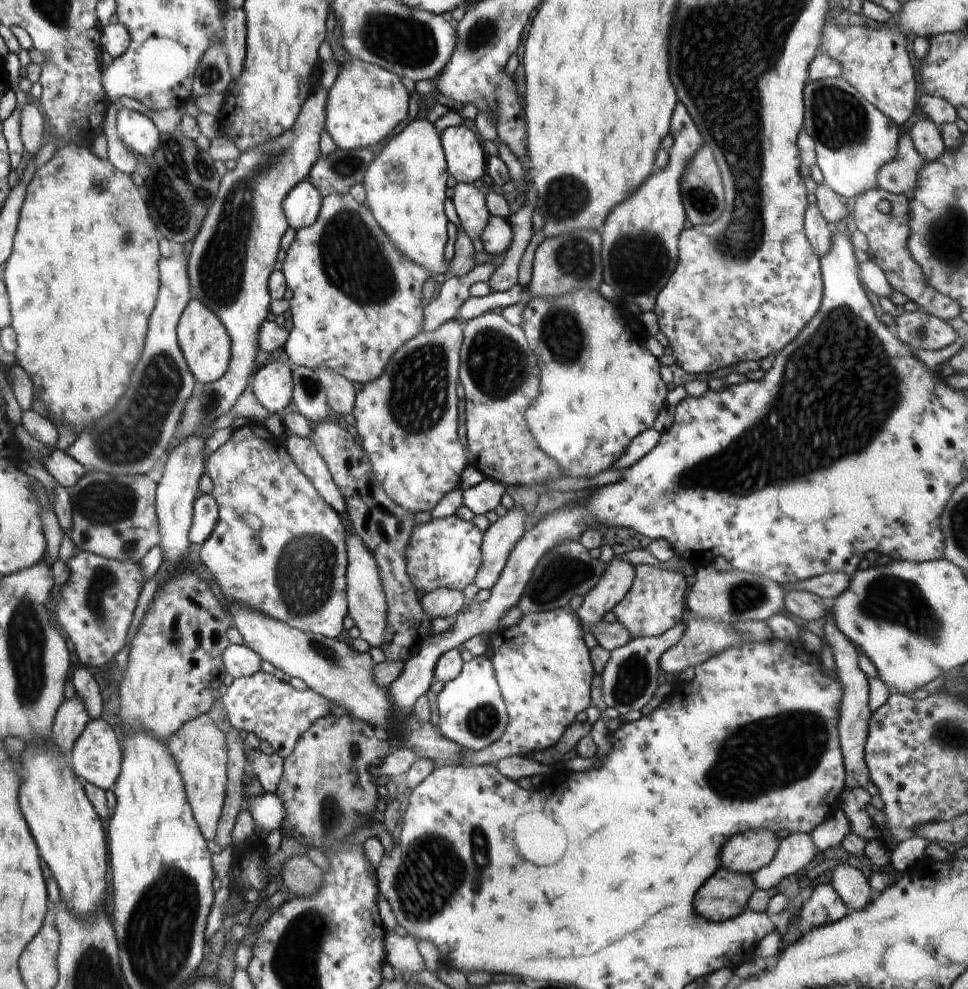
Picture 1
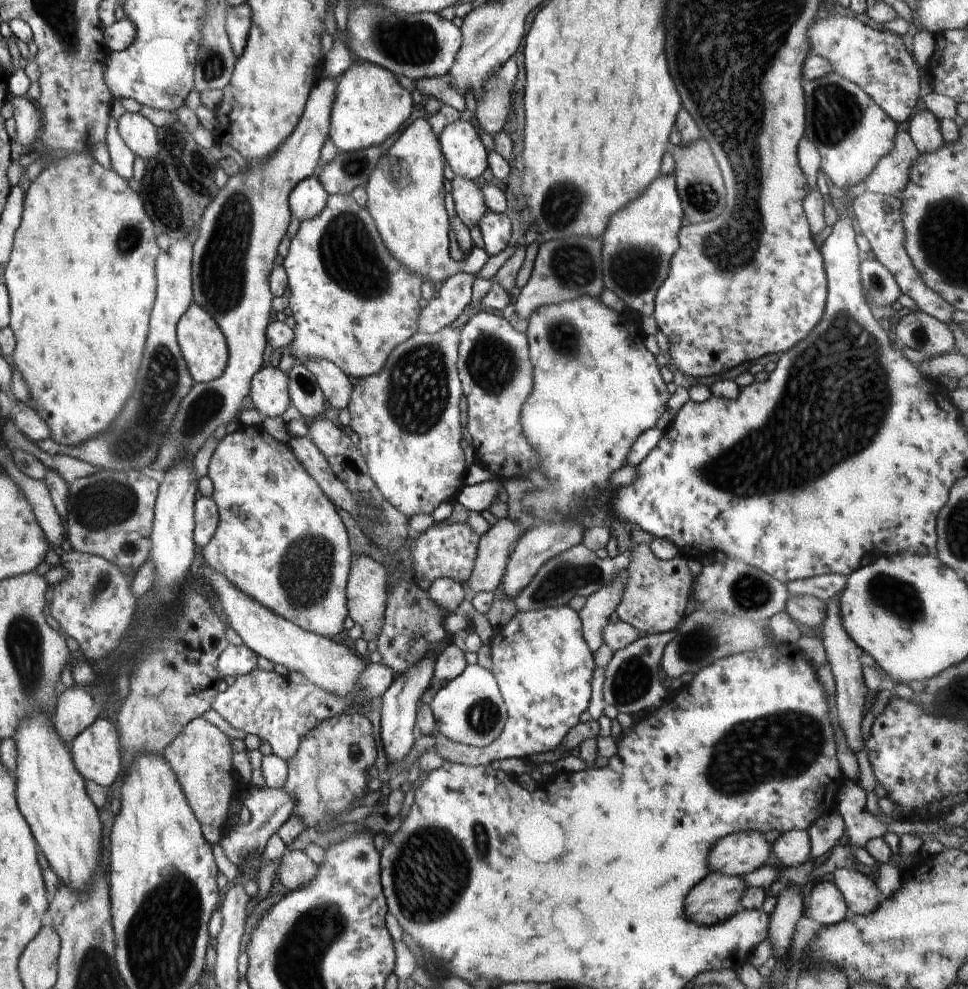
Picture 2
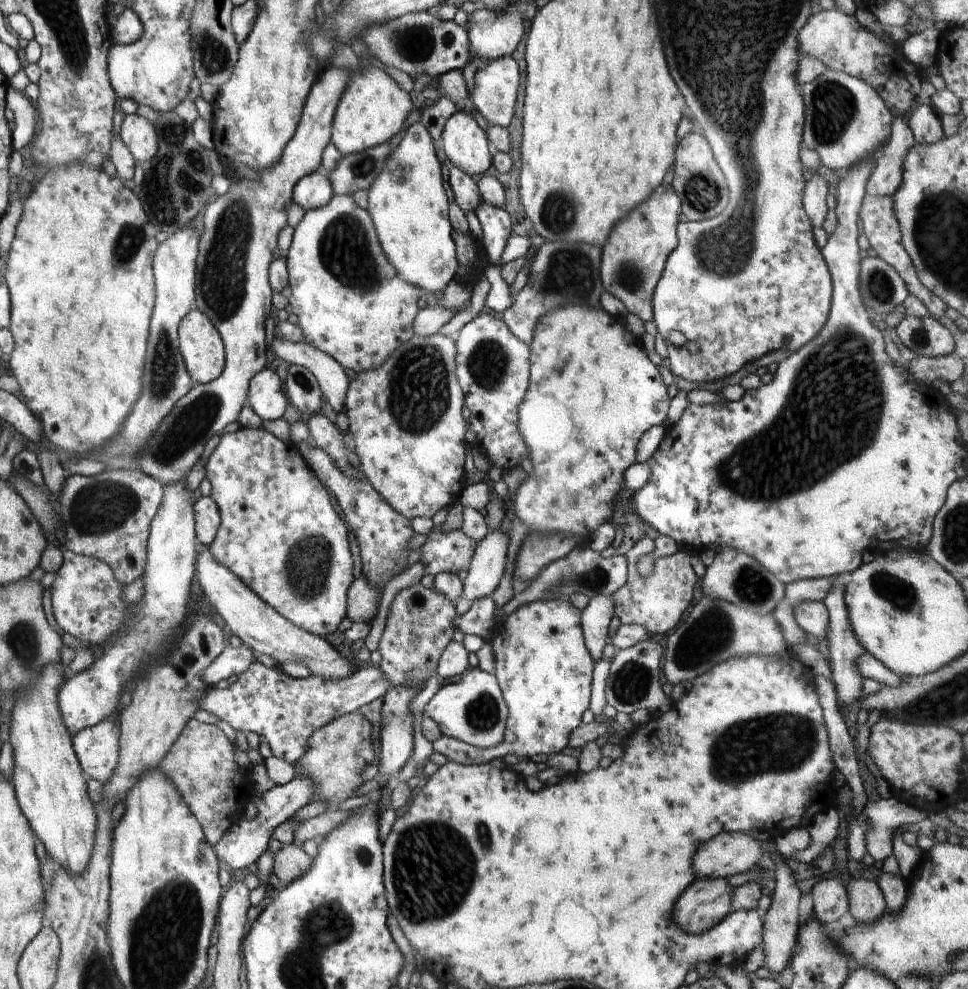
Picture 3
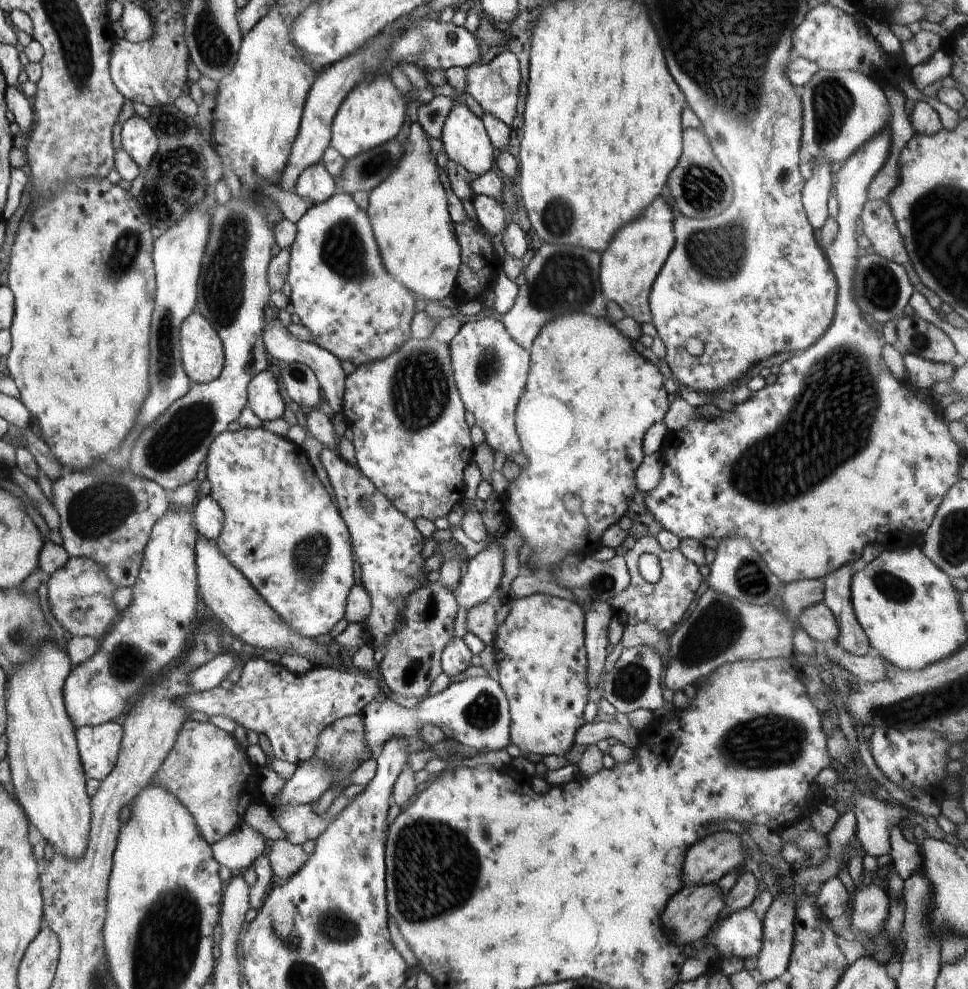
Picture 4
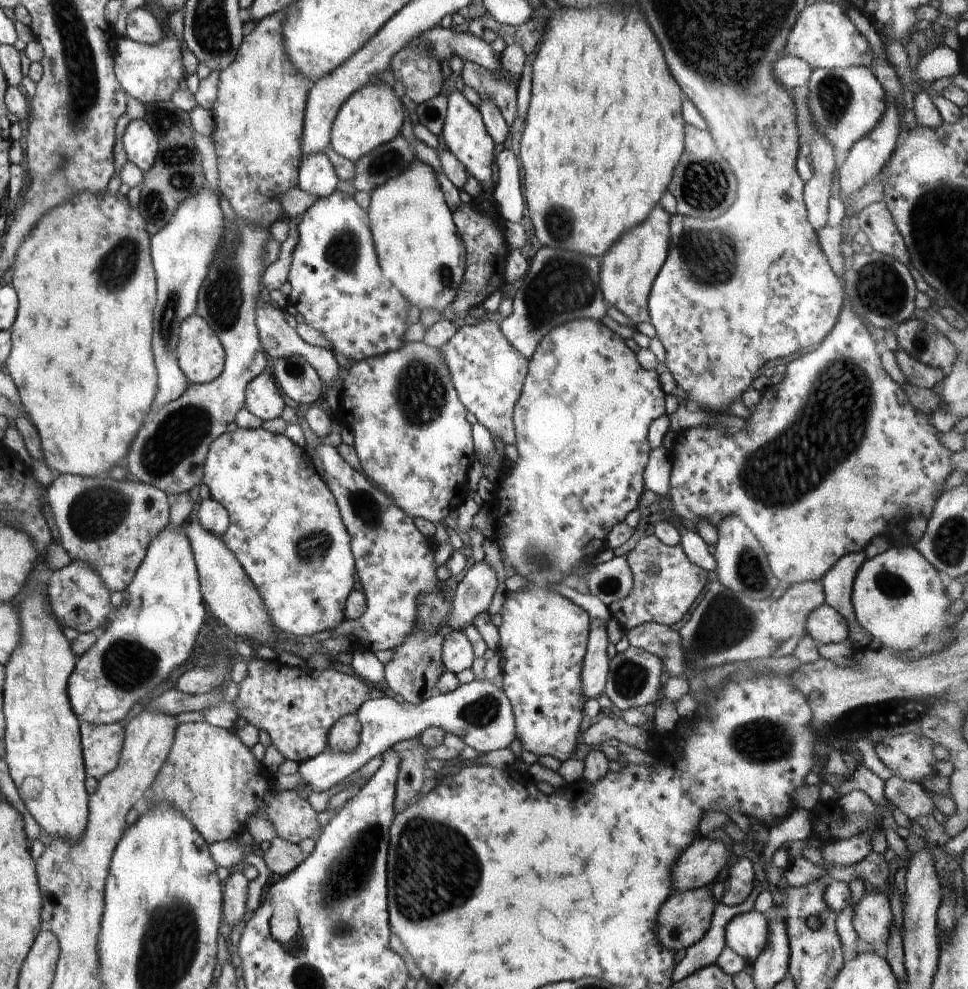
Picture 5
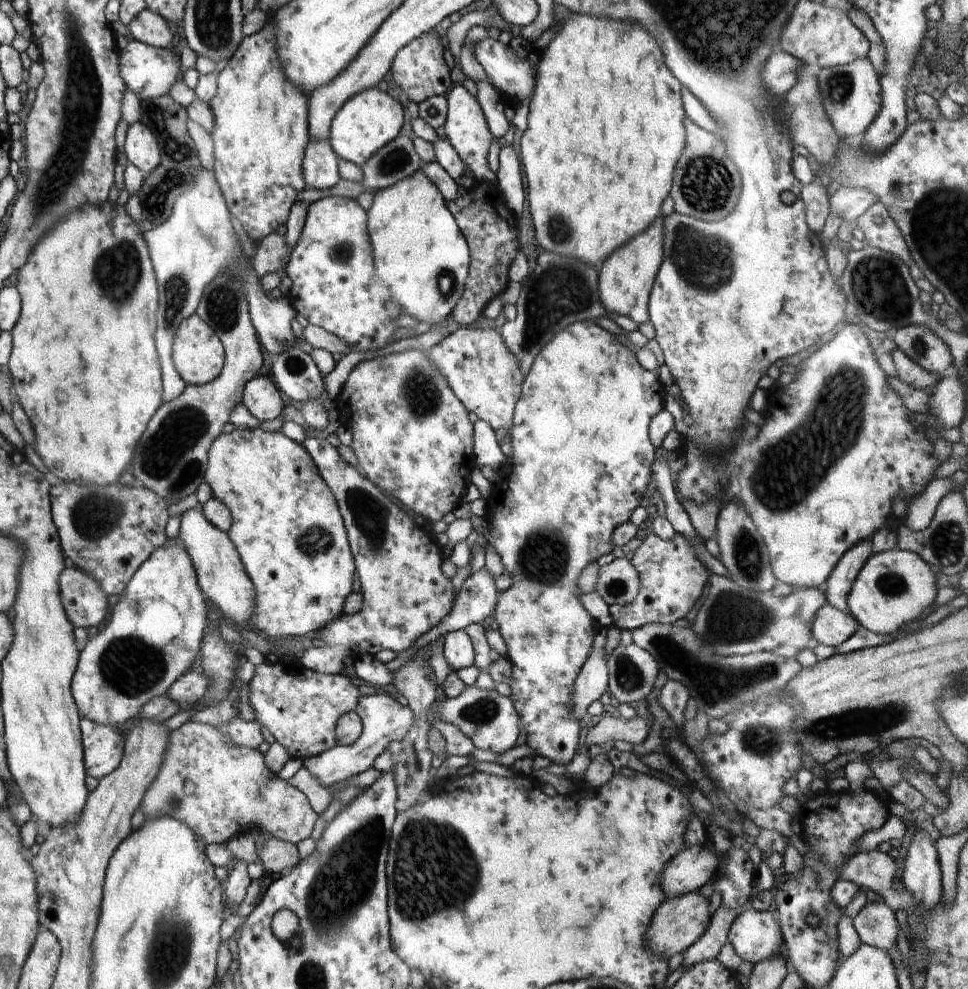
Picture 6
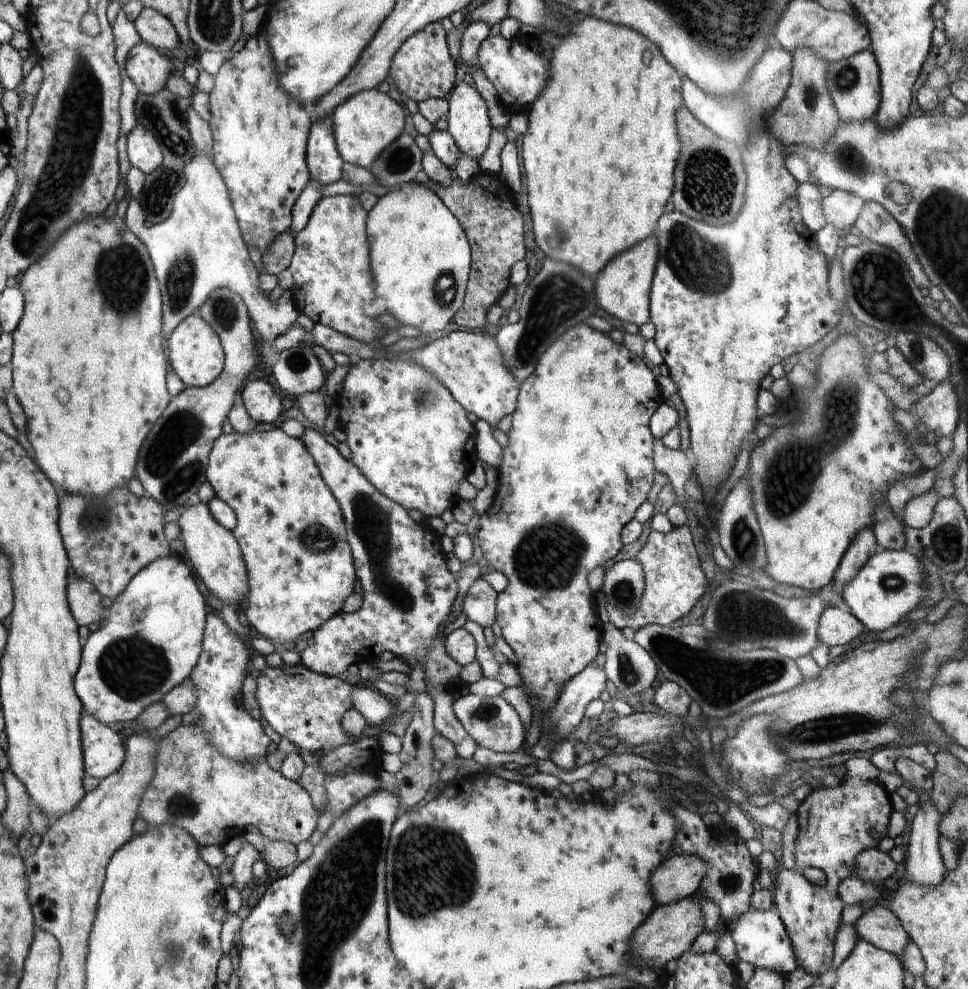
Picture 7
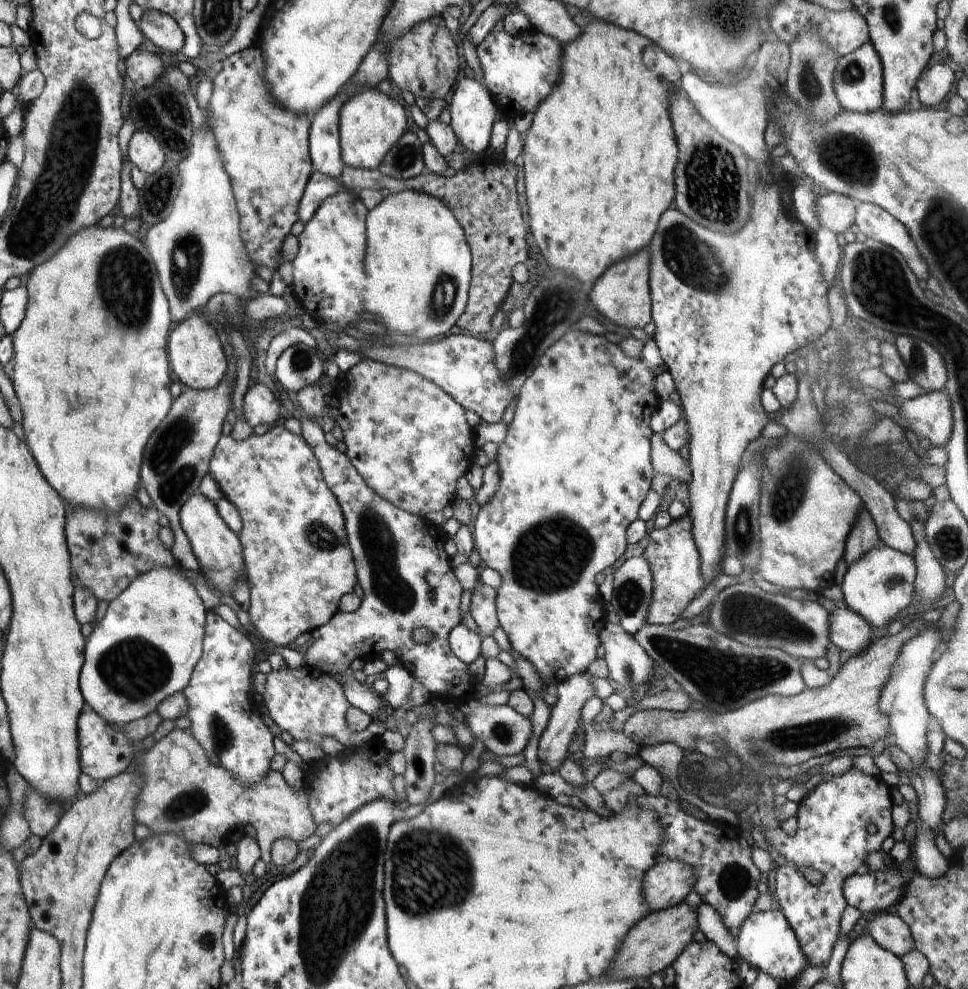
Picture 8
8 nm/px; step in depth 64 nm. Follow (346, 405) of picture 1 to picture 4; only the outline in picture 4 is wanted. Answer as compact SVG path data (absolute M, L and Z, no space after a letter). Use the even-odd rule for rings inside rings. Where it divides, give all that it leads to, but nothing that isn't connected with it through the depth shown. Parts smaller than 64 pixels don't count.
M274 318L272 324L267 324L265 321L265 328L263 329L263 343L265 349L274 358L280 360L280 362L291 363L301 362L308 365L308 368L316 375L320 388L323 393L323 398L326 398L326 402L330 404L334 413L341 412L343 398L345 395L345 378L347 377L340 366L339 358L336 358L331 352L324 350L316 343L309 343L298 340L294 335L288 332L288 329L283 325L280 320Z

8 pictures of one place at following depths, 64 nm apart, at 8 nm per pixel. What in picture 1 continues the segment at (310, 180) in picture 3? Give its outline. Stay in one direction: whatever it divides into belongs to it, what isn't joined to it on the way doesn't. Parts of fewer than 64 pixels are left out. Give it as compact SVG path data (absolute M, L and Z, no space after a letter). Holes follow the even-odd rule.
M308 178L299 182L287 194L283 202L283 213L292 231L296 232L316 222L322 197Z

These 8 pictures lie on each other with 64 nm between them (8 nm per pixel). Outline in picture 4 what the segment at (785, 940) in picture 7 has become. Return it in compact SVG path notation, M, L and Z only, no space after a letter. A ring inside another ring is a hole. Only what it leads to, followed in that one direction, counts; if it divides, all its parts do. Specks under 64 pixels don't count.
M752 908L740 909L732 912L732 914L724 917L709 935L700 942L713 947L717 954L721 954L722 958L730 958L735 956L745 960L750 956L757 955L760 952L763 937L763 921L762 917L755 913Z

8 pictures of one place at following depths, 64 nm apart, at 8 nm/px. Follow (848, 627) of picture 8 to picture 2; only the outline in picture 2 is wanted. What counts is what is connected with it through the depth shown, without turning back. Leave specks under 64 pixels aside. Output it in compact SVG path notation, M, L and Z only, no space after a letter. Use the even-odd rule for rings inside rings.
M792 595L786 603L787 613L800 624L816 628L827 615L826 602L810 595Z

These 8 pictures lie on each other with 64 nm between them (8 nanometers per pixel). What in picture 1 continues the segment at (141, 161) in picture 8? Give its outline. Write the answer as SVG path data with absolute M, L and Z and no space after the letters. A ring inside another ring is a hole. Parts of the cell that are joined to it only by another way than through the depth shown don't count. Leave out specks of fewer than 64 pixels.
M121 108L117 112L117 133L121 141L148 161L160 146L160 132L151 118L138 111Z

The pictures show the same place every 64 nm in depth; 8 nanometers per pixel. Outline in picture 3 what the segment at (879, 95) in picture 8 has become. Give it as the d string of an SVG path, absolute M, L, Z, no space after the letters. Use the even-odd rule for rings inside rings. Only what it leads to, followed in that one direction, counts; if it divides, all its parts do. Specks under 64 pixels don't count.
M826 70L800 86L805 104L804 144L815 150L826 168L851 171L870 161L889 141L893 114L876 91L856 77Z

